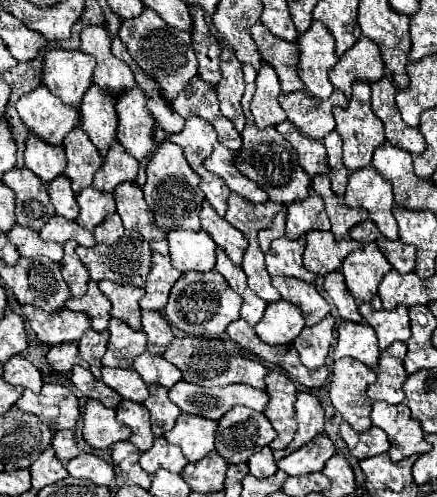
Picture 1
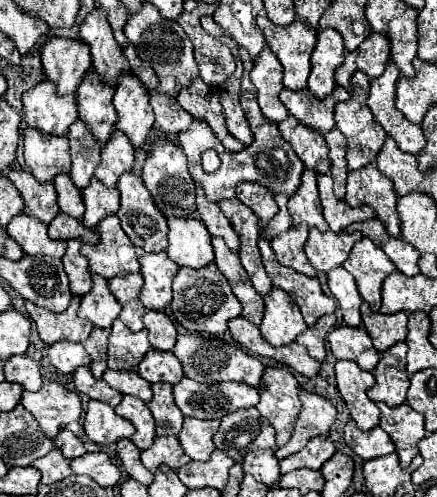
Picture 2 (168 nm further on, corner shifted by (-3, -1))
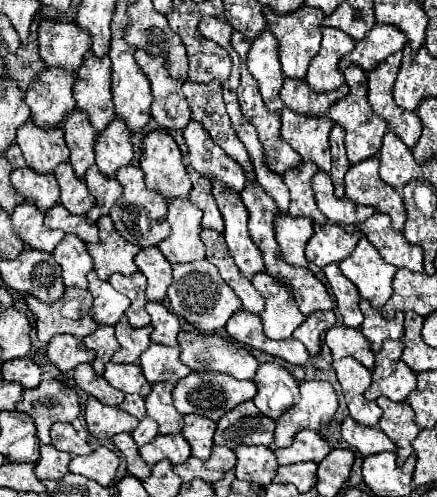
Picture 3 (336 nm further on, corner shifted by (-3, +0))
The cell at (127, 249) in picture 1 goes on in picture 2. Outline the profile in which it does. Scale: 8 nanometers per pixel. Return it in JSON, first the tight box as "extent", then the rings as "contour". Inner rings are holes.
{"extent":[82,215,146,279],"contour":[[[116,215],[106,217],[98,223],[96,231],[100,233],[98,245],[82,245],[82,255],[90,263],[90,271],[112,279],[116,275],[140,273],[140,257],[146,253],[142,247],[132,245],[128,235],[120,227]]]}

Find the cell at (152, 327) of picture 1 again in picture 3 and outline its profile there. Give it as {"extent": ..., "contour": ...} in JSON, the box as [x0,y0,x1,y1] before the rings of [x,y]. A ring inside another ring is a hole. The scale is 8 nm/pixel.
{"extent":[146,302,180,346],"contour":[[[148,302],[146,312],[152,318],[154,332],[150,336],[152,342],[164,344],[164,346],[178,346],[176,336],[180,332],[180,320],[174,312],[170,312],[162,302]]]}

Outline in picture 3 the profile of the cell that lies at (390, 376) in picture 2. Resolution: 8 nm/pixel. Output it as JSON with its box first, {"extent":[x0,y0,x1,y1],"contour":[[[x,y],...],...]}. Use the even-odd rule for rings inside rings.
{"extent":[364,340,416,400],"contour":[[[386,340],[376,354],[376,366],[372,372],[372,386],[364,392],[364,398],[376,400],[386,396],[390,400],[406,400],[416,388],[416,374],[400,360],[404,350],[402,340]]]}

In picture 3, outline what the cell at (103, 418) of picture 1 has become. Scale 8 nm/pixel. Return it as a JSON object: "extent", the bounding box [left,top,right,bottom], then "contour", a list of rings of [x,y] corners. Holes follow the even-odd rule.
{"extent":[84,396,138,440],"contour":[[[90,396],[86,400],[84,418],[86,418],[88,432],[100,440],[112,438],[114,434],[120,434],[120,432],[130,434],[138,426],[138,420],[134,416],[128,416],[124,410],[120,410],[116,406],[102,404],[94,396]]]}

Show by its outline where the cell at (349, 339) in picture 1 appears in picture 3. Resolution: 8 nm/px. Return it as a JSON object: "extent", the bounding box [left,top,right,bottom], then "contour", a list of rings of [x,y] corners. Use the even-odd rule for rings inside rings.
{"extent":[324,326,374,370],"contour":[[[334,326],[326,332],[324,342],[332,350],[334,360],[352,356],[352,358],[360,360],[362,366],[366,366],[368,370],[374,368],[374,354],[368,346],[368,340],[364,338],[364,334],[360,330],[348,328],[348,326]]]}

